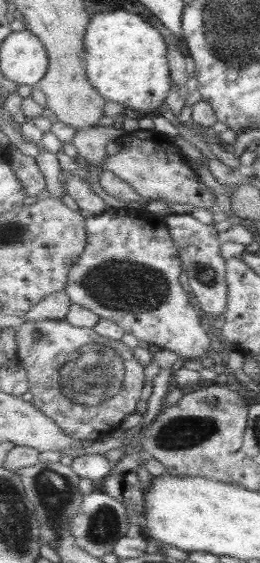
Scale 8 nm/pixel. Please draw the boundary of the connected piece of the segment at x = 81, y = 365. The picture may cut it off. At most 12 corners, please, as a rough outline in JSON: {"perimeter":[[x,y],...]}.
{"perimeter":[[62,319],[16,328],[30,402],[80,442],[136,412],[144,364]]}

